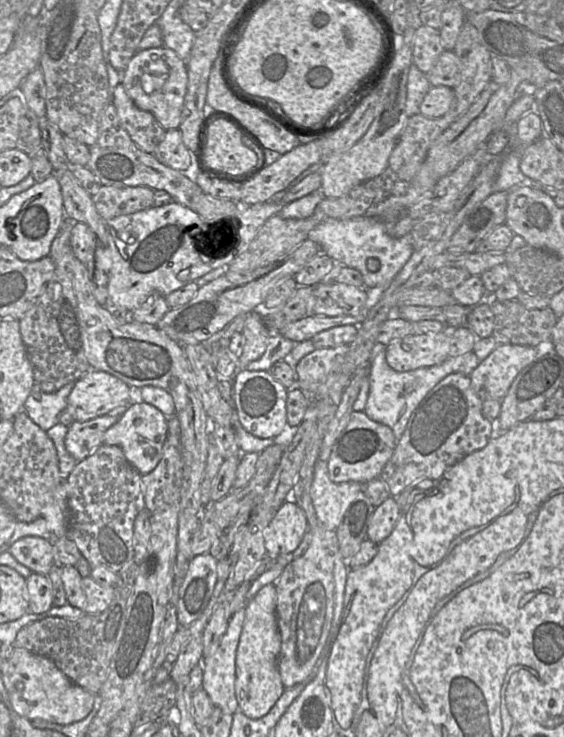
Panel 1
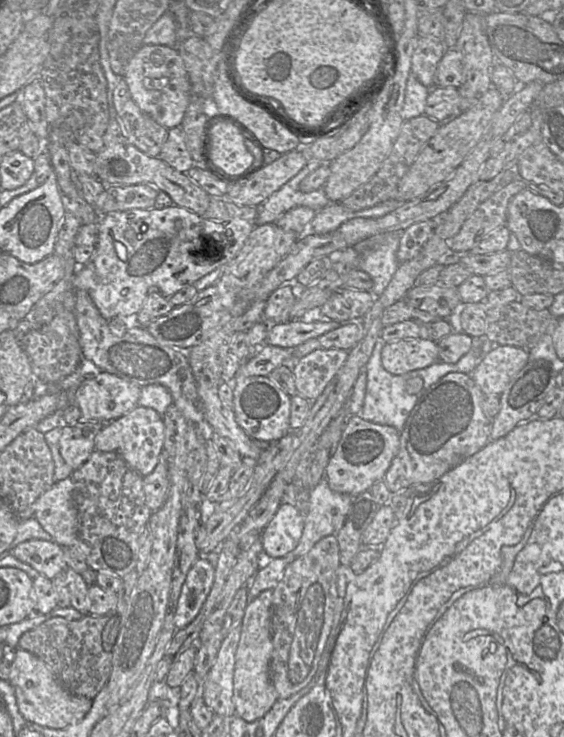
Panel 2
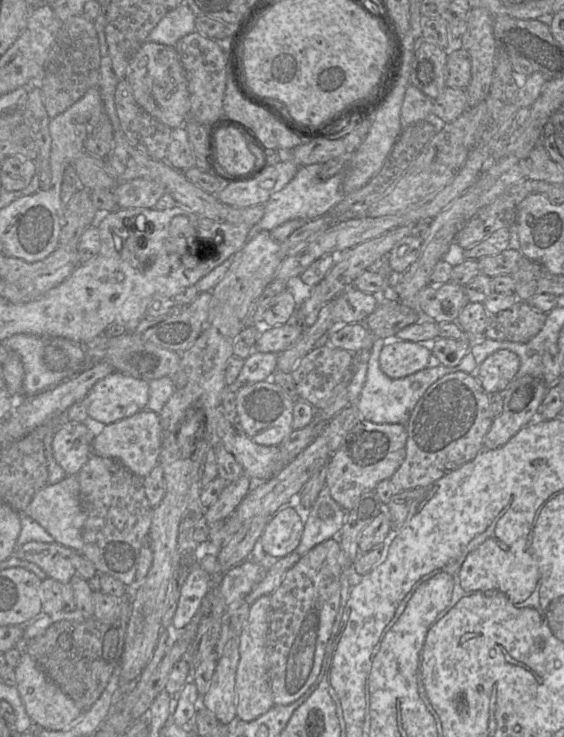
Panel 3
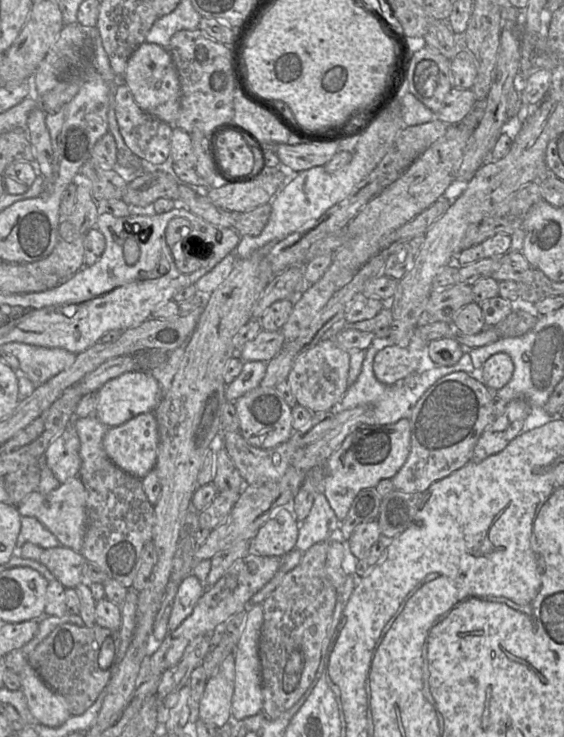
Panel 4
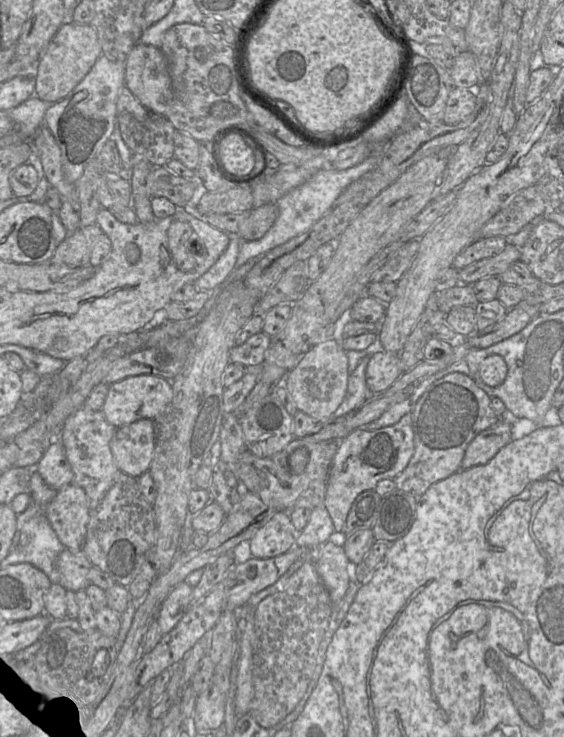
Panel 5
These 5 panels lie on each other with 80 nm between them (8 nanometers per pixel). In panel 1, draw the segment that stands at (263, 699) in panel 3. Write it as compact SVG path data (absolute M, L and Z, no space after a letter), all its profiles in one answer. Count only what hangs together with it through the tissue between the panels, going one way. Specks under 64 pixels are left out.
M268 584L246 605L236 655L235 694L239 710L250 719L259 719L268 714L285 690L277 667L281 638L276 617L276 599L276 585Z

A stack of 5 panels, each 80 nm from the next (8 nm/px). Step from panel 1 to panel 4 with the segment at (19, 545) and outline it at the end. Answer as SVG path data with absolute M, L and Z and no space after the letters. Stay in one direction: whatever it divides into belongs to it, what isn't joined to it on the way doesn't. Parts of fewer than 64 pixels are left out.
M26 542L18 556L35 560L46 566L65 588L76 588L83 582L82 568L86 559L81 552L62 545L45 549Z

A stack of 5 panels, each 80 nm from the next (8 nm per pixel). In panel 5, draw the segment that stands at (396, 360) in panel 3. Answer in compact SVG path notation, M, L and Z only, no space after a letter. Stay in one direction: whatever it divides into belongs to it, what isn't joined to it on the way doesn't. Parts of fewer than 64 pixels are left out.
M378 351L370 355L366 369L366 381L373 394L387 390L402 374L404 366L399 354Z

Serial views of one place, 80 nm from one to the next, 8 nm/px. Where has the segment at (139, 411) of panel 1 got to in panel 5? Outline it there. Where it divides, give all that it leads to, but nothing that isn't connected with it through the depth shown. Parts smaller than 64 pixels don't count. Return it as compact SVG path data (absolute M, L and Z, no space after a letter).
M140 419L116 429L110 448L117 467L140 477L150 469L156 444L156 426L152 419Z

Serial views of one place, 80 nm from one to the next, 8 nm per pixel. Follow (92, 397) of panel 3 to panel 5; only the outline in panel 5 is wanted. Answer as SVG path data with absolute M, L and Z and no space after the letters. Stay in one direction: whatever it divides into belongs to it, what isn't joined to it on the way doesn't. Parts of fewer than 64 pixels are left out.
M154 374L129 376L109 385L101 411L110 424L119 428L144 418L154 420L164 412L172 398L172 380Z

